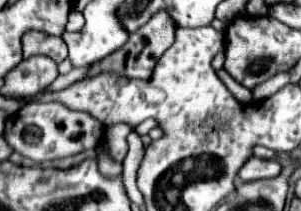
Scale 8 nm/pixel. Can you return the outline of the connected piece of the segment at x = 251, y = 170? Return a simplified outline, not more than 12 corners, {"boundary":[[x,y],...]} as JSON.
{"boundary":[[251,156],[239,170],[241,182],[275,178],[279,162]]}

